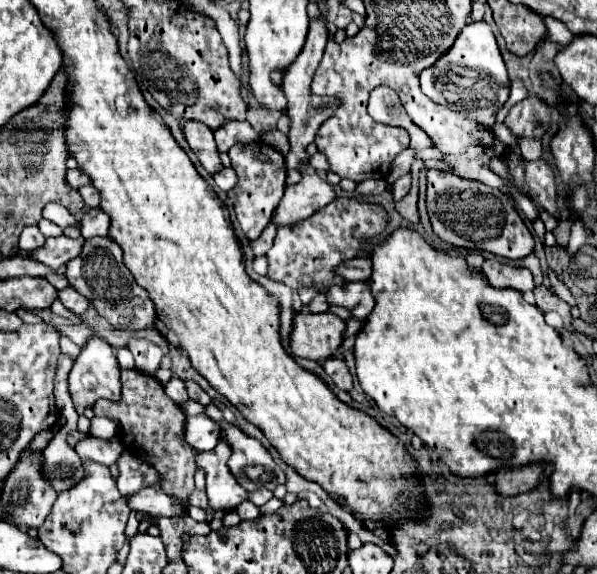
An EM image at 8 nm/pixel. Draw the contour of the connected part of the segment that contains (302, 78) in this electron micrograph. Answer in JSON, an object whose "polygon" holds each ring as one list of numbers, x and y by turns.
{"polygon":[[323,19,311,21,303,53,299,55,299,59,295,59,295,65,291,65,291,69,287,69,287,73,283,77,283,91,287,95,287,105,289,105,287,115,291,119,291,131,289,131,289,145,291,147,289,147,289,153,285,155,285,163,289,169,301,171,301,167,309,163,309,155,305,151,307,145,313,141,321,123,327,121,335,113,335,109,341,105,337,97,317,97,317,95,311,95,310,91,310,80,322,59,327,37,329,35,325,31,325,21]]}

